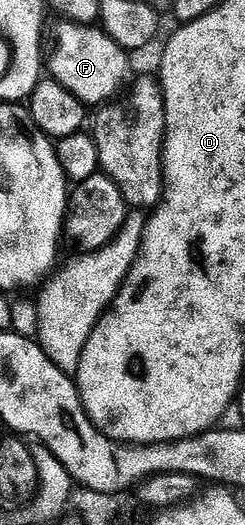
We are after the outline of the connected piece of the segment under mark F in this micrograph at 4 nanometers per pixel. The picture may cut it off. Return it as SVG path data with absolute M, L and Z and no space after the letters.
M60 20L52 30L52 59L47 59L46 70L85 107L96 108L116 96L116 89L128 74L128 58L126 51L99 25Z

